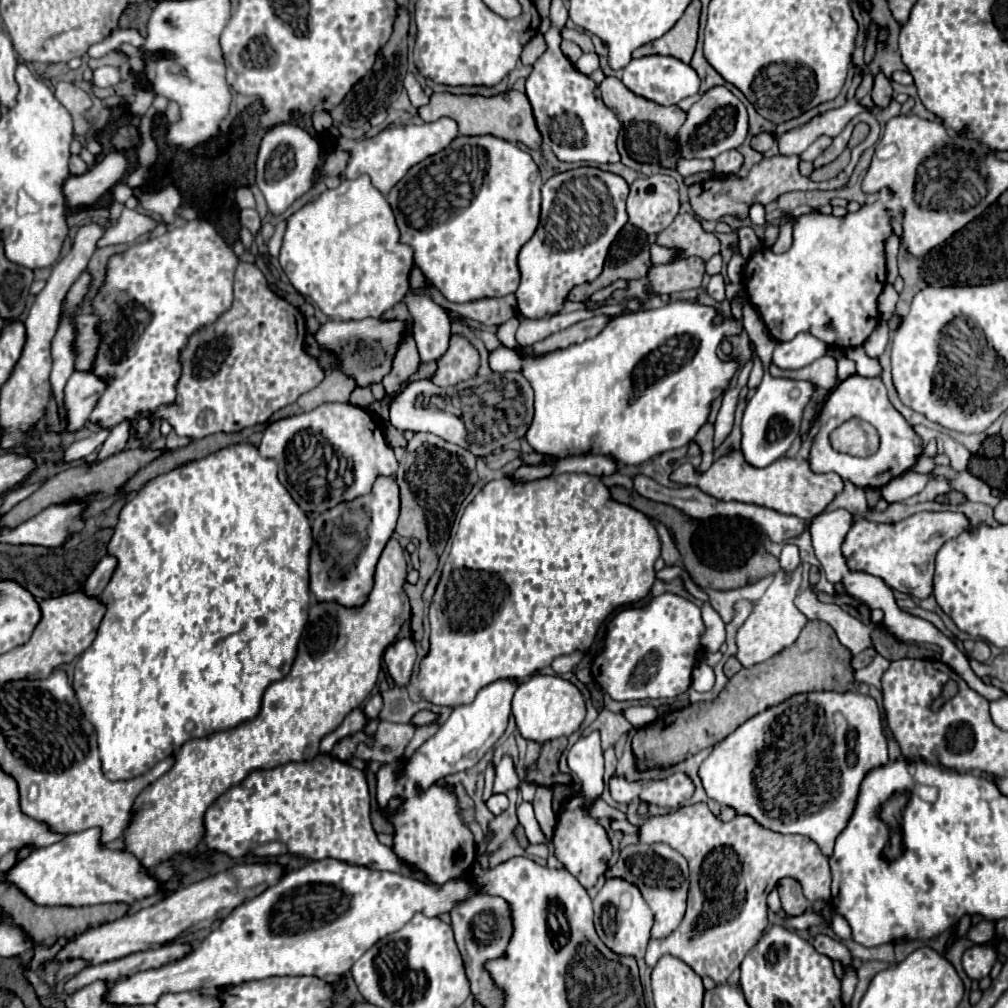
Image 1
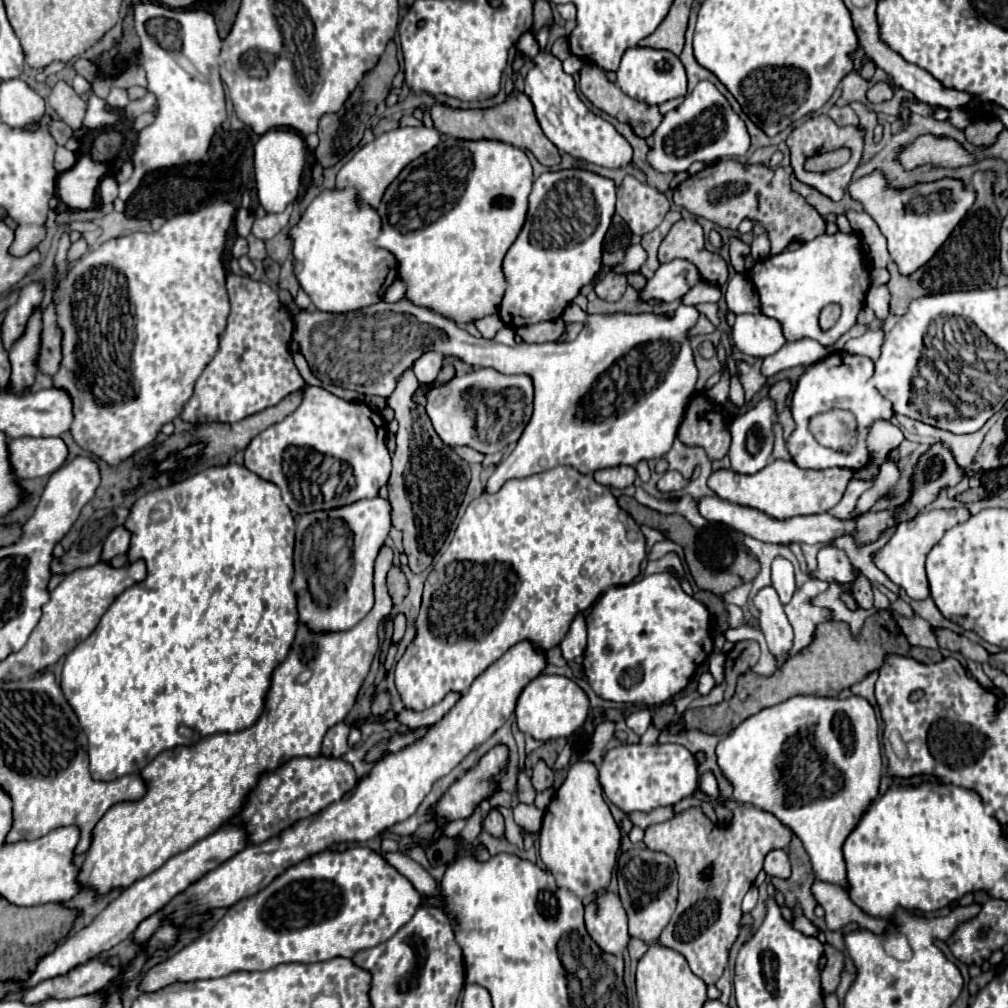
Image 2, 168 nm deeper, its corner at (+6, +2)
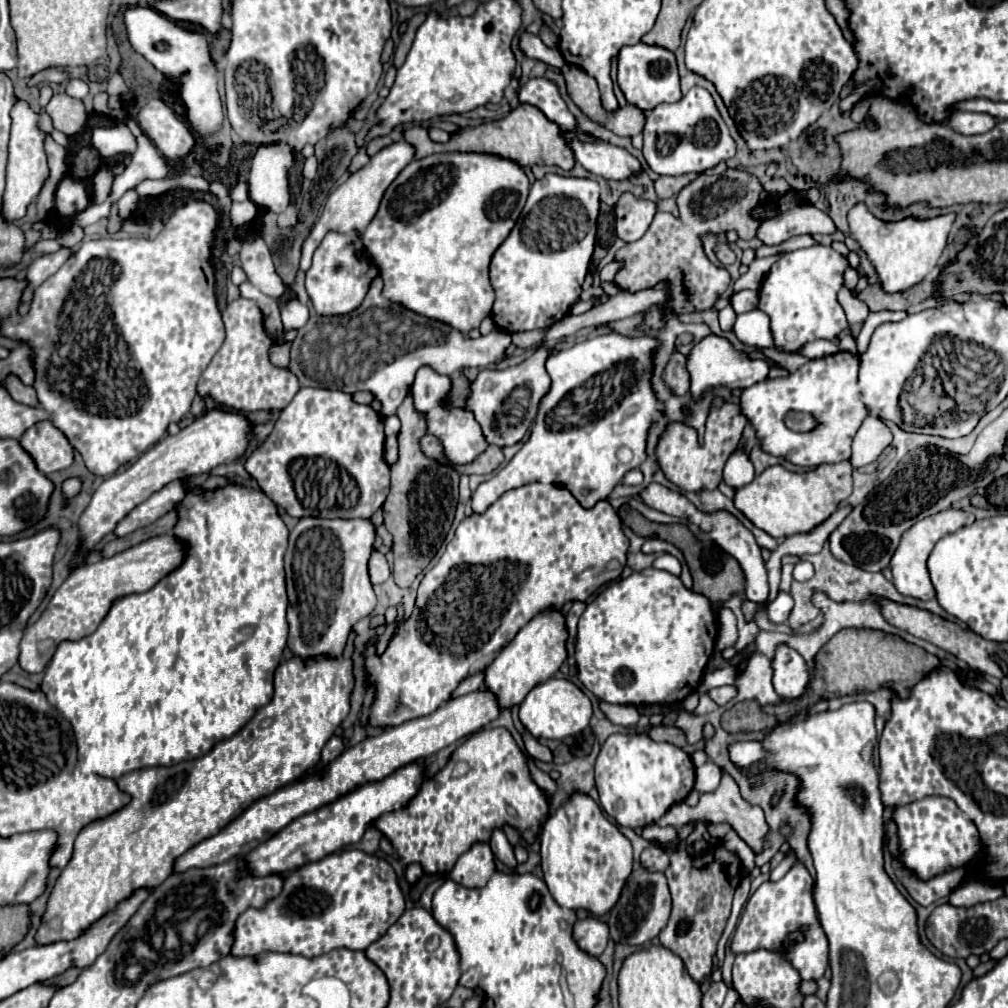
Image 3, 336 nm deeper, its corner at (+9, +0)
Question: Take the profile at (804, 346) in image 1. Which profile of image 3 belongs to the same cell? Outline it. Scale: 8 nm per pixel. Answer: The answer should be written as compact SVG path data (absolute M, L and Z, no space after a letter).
M709 333L701 341L693 343L693 347L687 355L687 371L689 371L689 395L695 401L699 401L703 393L707 393L715 387L747 389L759 381L765 381L767 373L769 373L769 365L767 365L767 361L761 361L761 359L749 359L747 353L735 349L727 337Z

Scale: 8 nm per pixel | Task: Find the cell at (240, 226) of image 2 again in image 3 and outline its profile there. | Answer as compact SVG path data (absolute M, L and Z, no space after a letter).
M251 199L241 201L241 203L233 203L233 207L231 207L231 223L233 223L233 227L239 227L243 223L253 221L255 215L257 215L257 205Z

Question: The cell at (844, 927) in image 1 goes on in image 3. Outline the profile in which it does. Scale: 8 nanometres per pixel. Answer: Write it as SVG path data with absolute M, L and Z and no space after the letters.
M689 825L679 829L679 845L673 853L669 853L671 865L665 871L665 877L673 897L673 911L667 927L661 931L661 945L679 955L689 975L697 983L703 983L711 977L713 955L731 913L733 893L741 881L741 859L735 853L727 851L723 843L713 845L701 857L691 857L685 851L685 839L691 829L693 827Z

